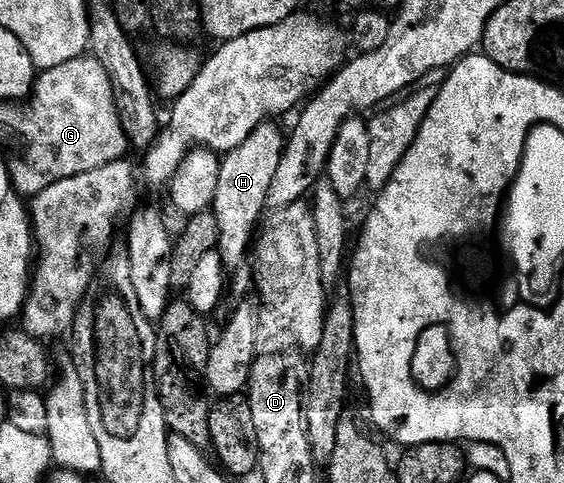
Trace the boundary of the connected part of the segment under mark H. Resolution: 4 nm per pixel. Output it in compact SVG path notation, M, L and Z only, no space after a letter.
M268 121L253 129L253 133L249 133L249 137L245 137L245 141L237 145L237 149L222 156L219 164L217 193L213 204L219 230L217 255L223 258L224 265L231 267L230 269L238 268L244 262L246 253L248 256L257 228L268 210L269 185L277 173L277 165L281 165L285 146L284 132L279 132L275 123L278 122Z

